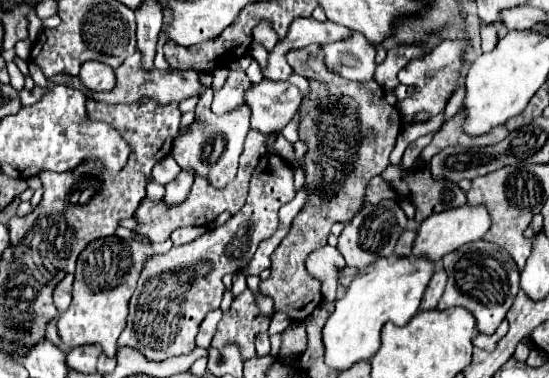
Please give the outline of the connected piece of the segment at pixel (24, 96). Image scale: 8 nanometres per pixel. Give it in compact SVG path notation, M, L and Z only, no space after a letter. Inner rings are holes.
M35 87L35 89L31 89L31 91L27 91L27 89L19 91L19 97L21 97L21 107L27 107L27 105L37 103L37 101L41 99L41 95L43 95L43 89L41 89L41 87Z

